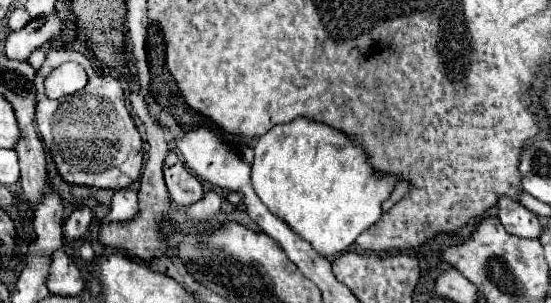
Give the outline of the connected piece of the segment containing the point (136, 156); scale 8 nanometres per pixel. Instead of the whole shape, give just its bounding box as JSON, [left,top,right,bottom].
[35,49,143,189]

